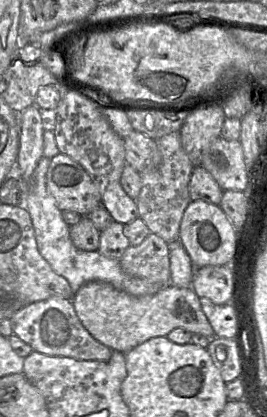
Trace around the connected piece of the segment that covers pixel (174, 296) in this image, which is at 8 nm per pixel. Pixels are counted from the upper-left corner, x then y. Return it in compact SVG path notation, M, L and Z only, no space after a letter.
M92 281L74 293L72 304L84 328L113 351L128 353L155 337L166 337L175 328L215 338L214 330L202 311L199 297L191 287L168 285L154 295L134 296L110 284Z

